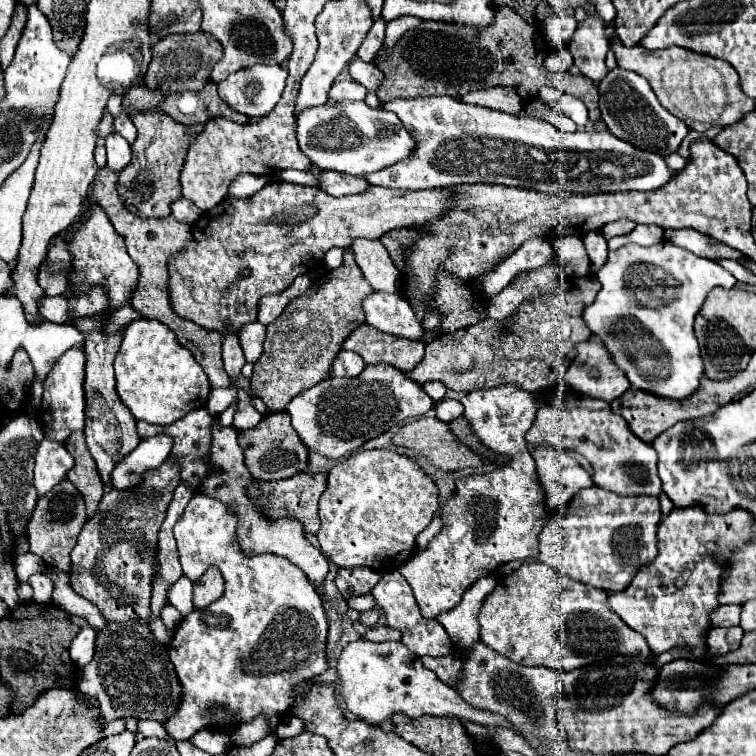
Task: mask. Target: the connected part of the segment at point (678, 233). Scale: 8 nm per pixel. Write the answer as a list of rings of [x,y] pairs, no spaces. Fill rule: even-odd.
[[[667,229],[665,239],[673,241],[675,245],[685,247],[685,249],[689,249],[695,255],[701,255],[701,257],[731,259],[731,261],[737,261],[741,265],[745,265],[745,259],[749,259],[749,257],[741,255],[741,251],[713,239],[711,235],[703,235],[703,233],[693,231],[693,229]]]

